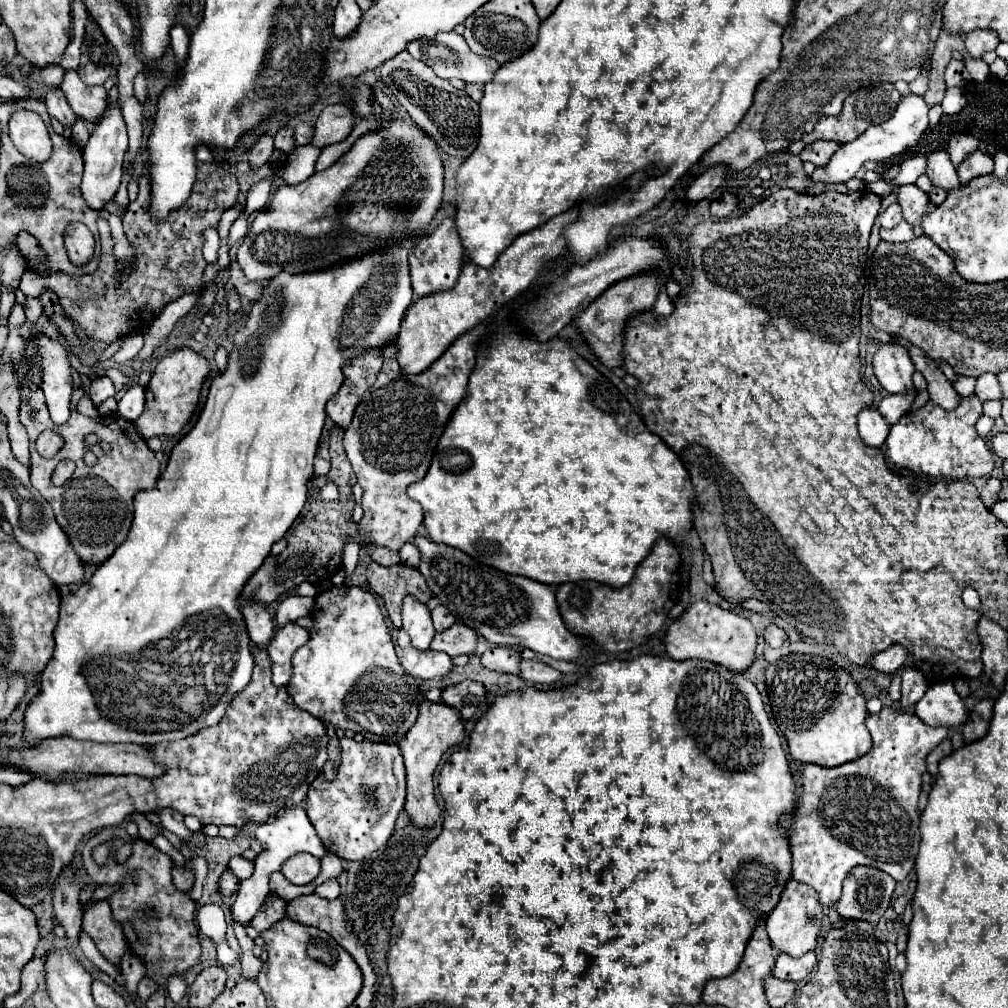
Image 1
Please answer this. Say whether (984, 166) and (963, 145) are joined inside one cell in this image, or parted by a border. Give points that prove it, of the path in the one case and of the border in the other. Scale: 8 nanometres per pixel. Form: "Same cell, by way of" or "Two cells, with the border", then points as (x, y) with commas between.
Two cells, with the border (957, 169), (962, 165), (962, 162), (966, 161), (966, 158), (970, 157), (970, 154), (973, 154), (974, 152), (976, 152), (976, 150), (982, 148)

